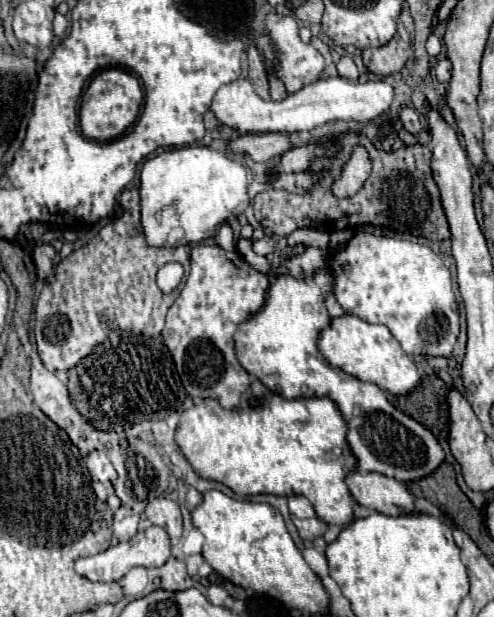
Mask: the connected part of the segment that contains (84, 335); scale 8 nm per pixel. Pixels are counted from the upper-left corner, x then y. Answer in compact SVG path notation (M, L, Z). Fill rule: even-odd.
M126 189L120 195L120 207L122 207L122 215L116 217L114 221L106 223L100 233L84 247L72 251L68 257L64 257L56 267L54 267L54 277L50 283L44 285L34 313L36 313L36 325L34 325L34 333L36 333L36 343L38 343L38 353L42 363L46 365L46 369L50 371L58 371L58 369L72 369L76 367L84 357L88 357L92 353L92 349L96 345L100 345L106 337L104 333L104 321L118 321L118 327L122 331L130 331L136 335L148 335L148 337L158 337L160 331L164 329L164 317L168 307L174 303L174 299L178 297L178 291L172 293L162 293L156 285L156 273L160 269L160 265L170 263L170 261L178 261L184 267L190 267L190 247L182 245L182 247L168 247L168 249L154 249L148 247L146 241L142 239L142 225L140 225L140 197L138 197L138 189Z

